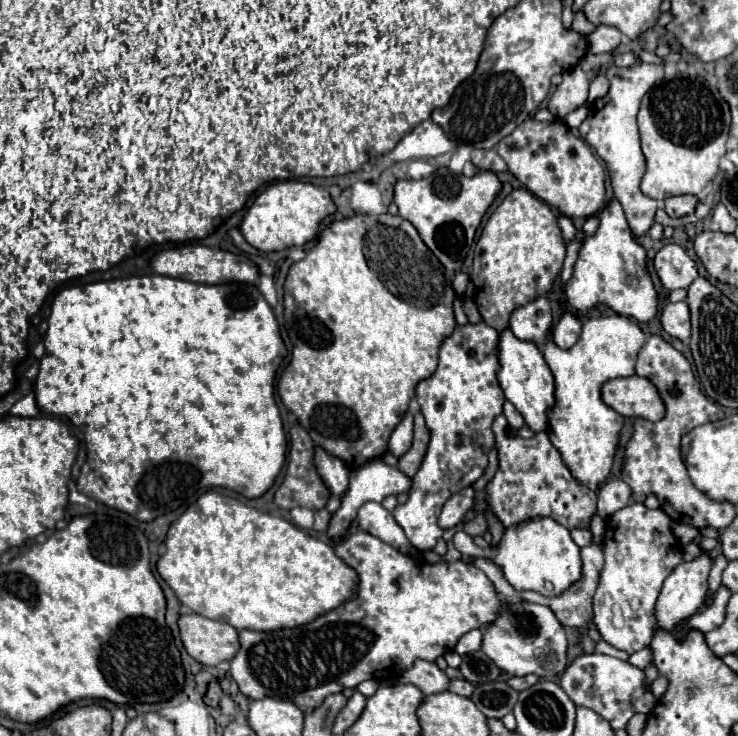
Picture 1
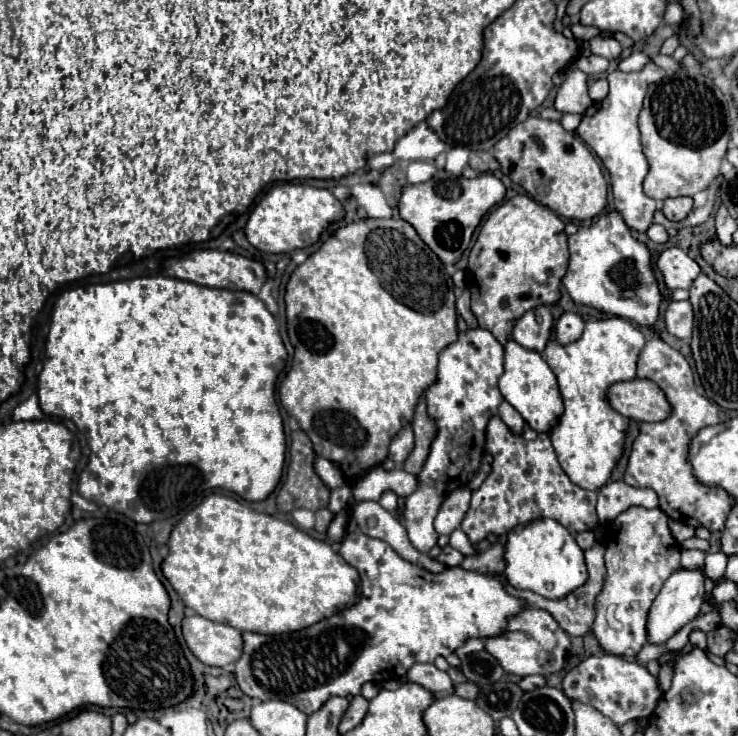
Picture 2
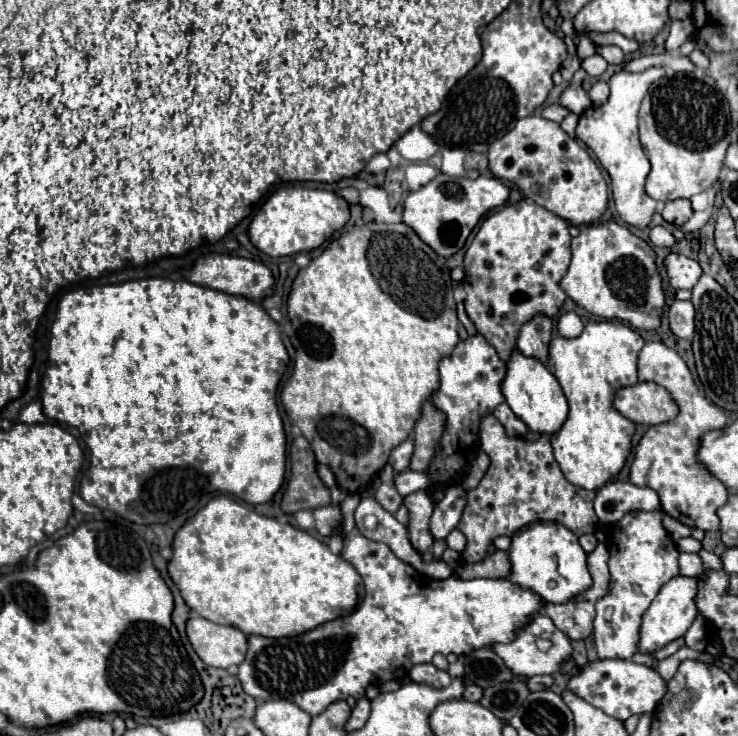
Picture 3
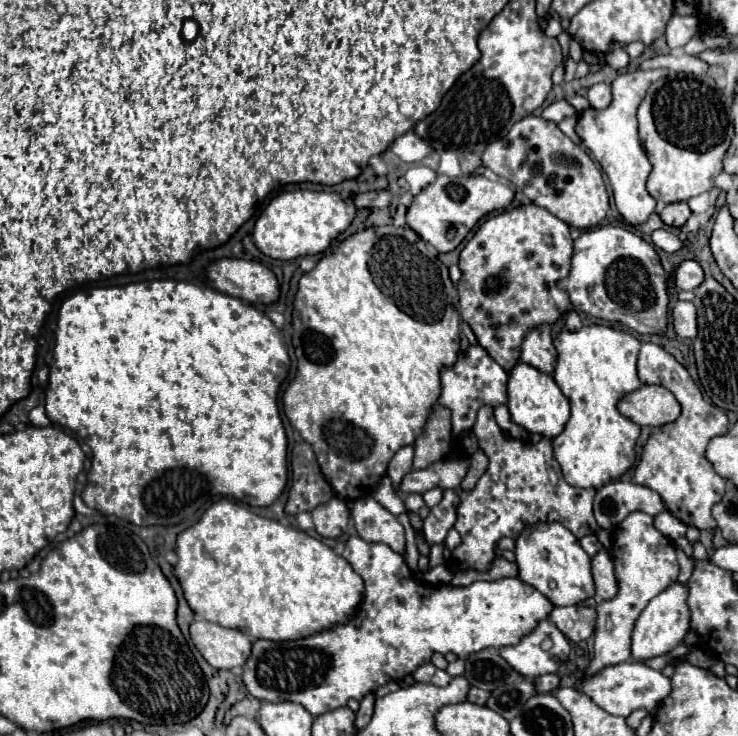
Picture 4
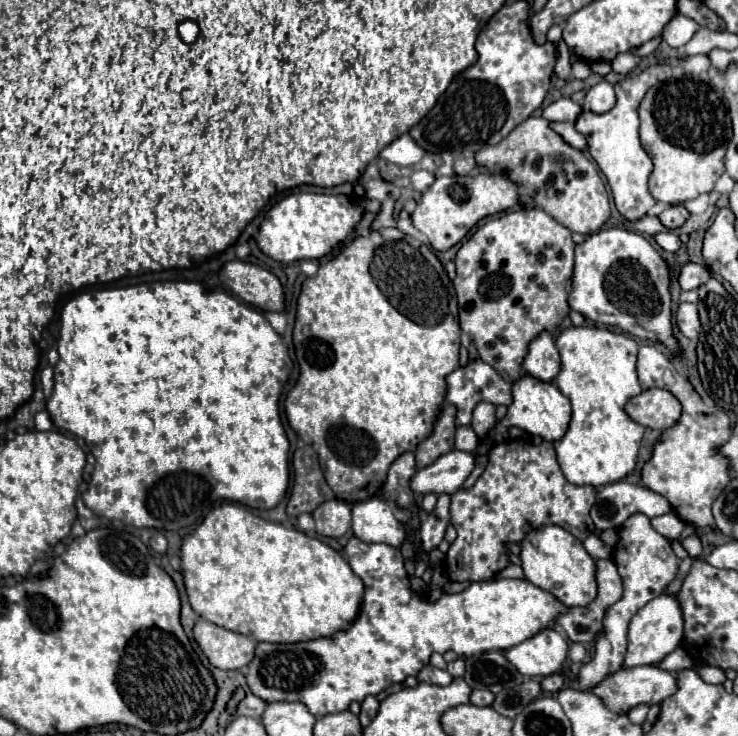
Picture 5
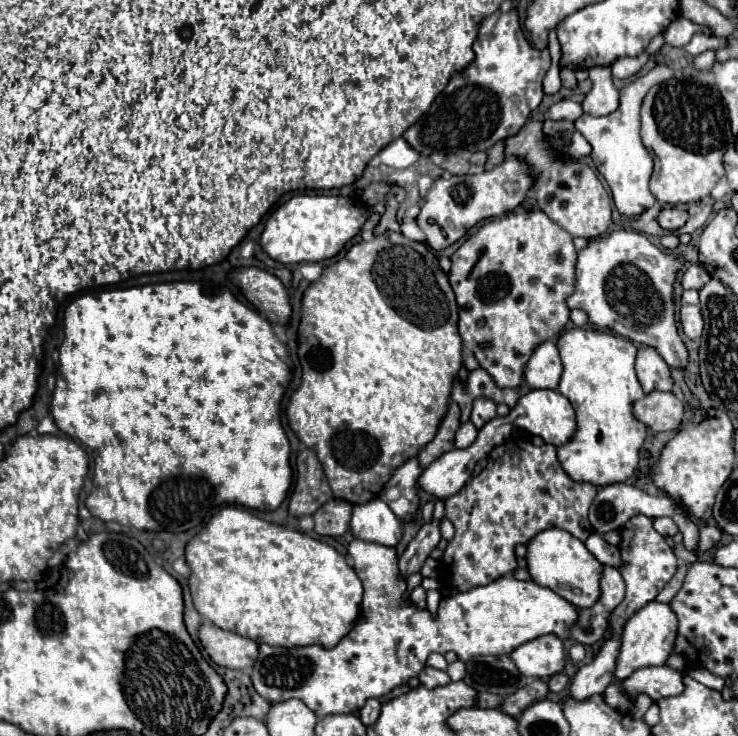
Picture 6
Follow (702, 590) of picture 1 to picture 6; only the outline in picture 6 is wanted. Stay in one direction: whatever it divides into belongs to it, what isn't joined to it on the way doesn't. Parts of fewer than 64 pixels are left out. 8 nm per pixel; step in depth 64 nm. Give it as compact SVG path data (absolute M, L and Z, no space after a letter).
M648 602L640 608L624 626L622 632L622 648L616 660L616 682L630 676L634 670L644 666L662 666L666 658L674 652L674 642L678 636L678 618L670 604L664 602Z

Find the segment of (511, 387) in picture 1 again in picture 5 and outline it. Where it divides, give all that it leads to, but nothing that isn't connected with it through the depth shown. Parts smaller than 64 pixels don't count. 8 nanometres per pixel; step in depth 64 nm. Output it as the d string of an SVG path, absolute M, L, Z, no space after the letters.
M522 374L514 384L512 384L512 404L508 406L508 414L502 422L498 422L496 426L496 434L502 436L506 434L506 430L510 426L518 426L530 434L542 436L544 440L560 440L564 436L564 432L568 430L568 422L570 422L570 400L552 384L552 382L544 382L538 380L530 374Z

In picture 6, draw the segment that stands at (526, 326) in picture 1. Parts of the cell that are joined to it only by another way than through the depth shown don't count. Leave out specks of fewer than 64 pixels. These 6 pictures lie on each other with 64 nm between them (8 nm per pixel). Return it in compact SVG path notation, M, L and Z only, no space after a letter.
M552 340L540 342L536 346L534 354L530 356L526 368L524 368L528 388L532 388L532 390L536 390L536 388L556 390L560 374L562 374L562 362L560 362L556 344Z

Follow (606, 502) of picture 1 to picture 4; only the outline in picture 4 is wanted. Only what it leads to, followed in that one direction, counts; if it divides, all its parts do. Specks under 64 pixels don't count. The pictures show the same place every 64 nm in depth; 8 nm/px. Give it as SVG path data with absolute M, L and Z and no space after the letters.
M608 482L594 496L594 516L602 528L616 526L636 510L656 516L666 508L656 492L634 482Z

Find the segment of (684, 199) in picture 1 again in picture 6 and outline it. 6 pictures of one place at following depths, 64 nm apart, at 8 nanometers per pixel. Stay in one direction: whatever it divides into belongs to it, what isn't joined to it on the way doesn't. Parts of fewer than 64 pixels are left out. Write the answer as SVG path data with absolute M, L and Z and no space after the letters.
M672 206L672 208L664 208L658 216L658 222L662 228L670 230L670 232L676 232L678 228L682 228L688 220L688 212L680 206Z

